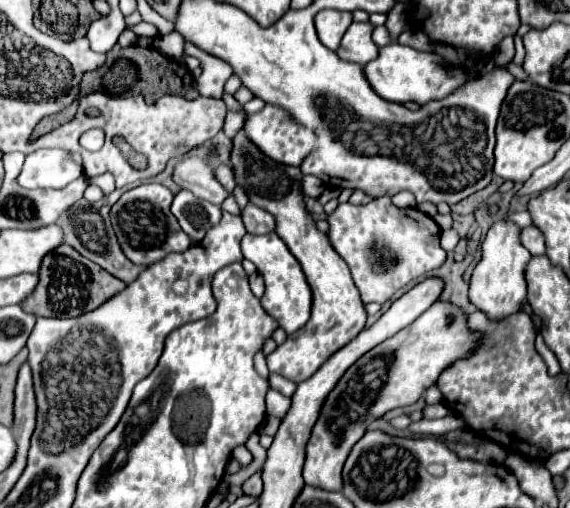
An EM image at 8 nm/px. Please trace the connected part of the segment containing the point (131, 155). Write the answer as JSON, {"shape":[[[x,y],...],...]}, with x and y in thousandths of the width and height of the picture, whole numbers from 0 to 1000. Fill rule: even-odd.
{"shape":[[[200,270],[198,280],[233,331],[253,333],[258,329],[260,319],[253,319],[249,305],[239,301],[214,270]]]}

